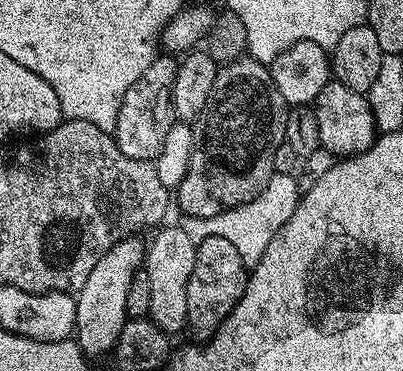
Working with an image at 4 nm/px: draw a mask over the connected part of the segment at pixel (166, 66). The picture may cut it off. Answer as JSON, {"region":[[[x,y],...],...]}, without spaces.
{"region":[[[153,57],[146,72],[142,72],[142,76],[138,76],[138,80],[134,80],[134,84],[122,96],[114,127],[116,147],[122,152],[122,156],[130,156],[143,162],[152,162],[158,156],[162,140],[166,138],[166,132],[170,132],[174,121],[172,85],[177,65],[175,57]]]}

